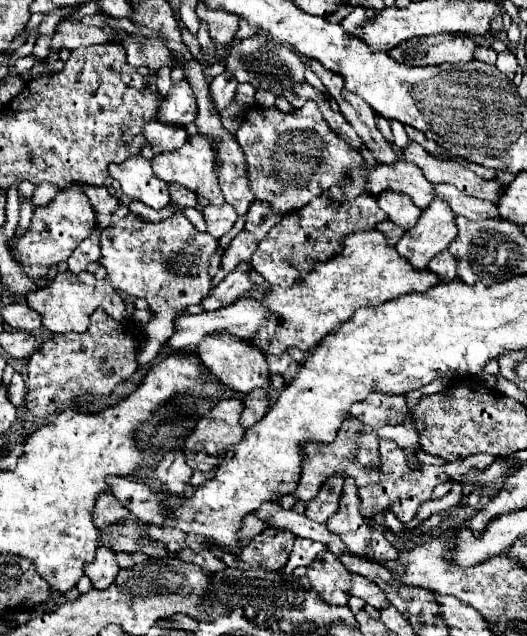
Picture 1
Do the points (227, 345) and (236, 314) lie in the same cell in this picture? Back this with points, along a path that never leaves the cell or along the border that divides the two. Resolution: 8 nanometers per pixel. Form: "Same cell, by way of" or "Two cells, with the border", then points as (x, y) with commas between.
Two cells, with the border (195, 347), (201, 344), (208, 336), (213, 336), (216, 332), (227, 332), (247, 341)

